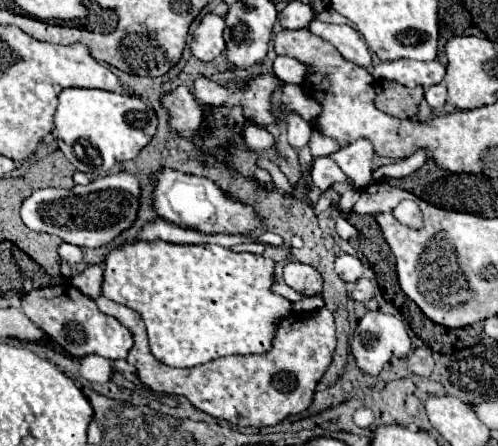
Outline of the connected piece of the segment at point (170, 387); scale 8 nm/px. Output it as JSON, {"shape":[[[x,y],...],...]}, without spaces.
{"shape":[[[100,295],[96,299],[98,309],[104,315],[116,317],[124,327],[134,335],[134,347],[128,353],[128,363],[136,367],[136,375],[144,387],[168,393],[168,395],[184,395],[192,407],[216,417],[230,421],[234,425],[254,425],[268,427],[278,425],[288,415],[302,413],[310,407],[314,389],[322,379],[324,371],[332,361],[332,353],[336,349],[336,331],[334,317],[324,307],[318,311],[292,311],[288,313],[276,327],[272,349],[262,355],[234,355],[220,357],[190,369],[174,369],[160,363],[148,347],[144,321],[136,311],[114,303]]]}

